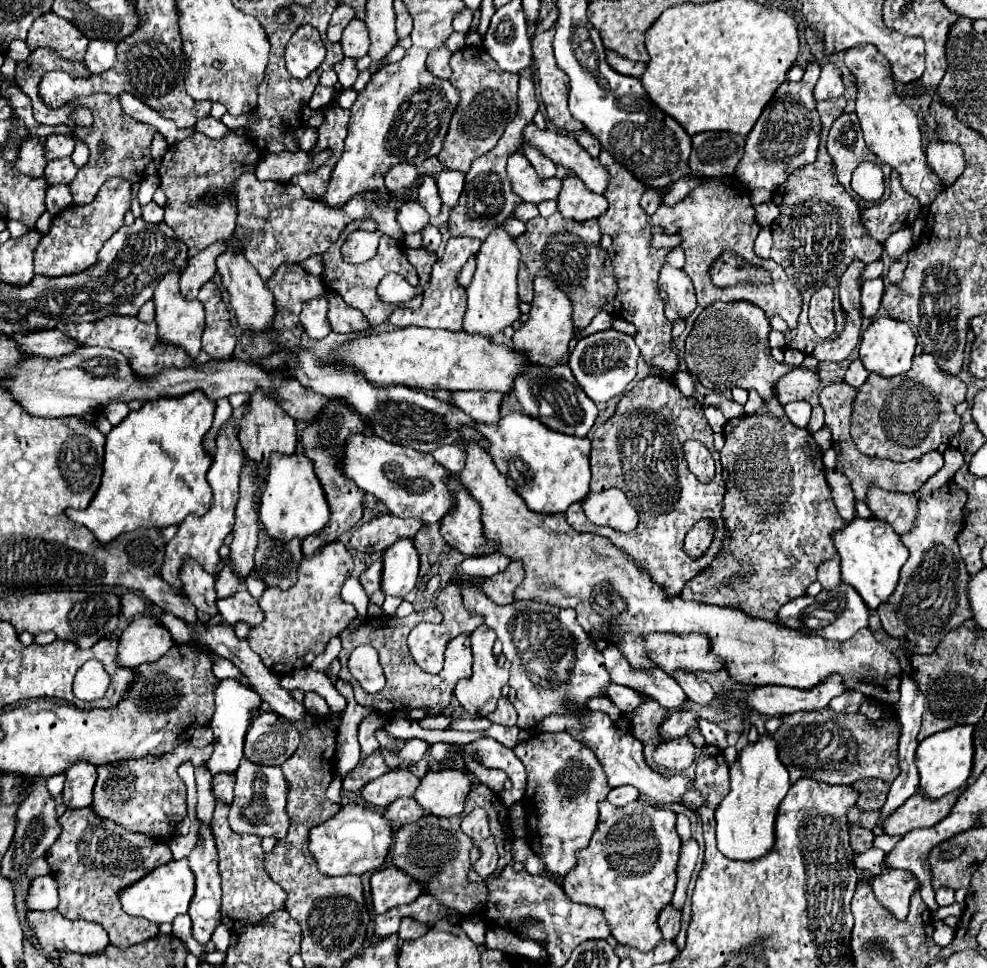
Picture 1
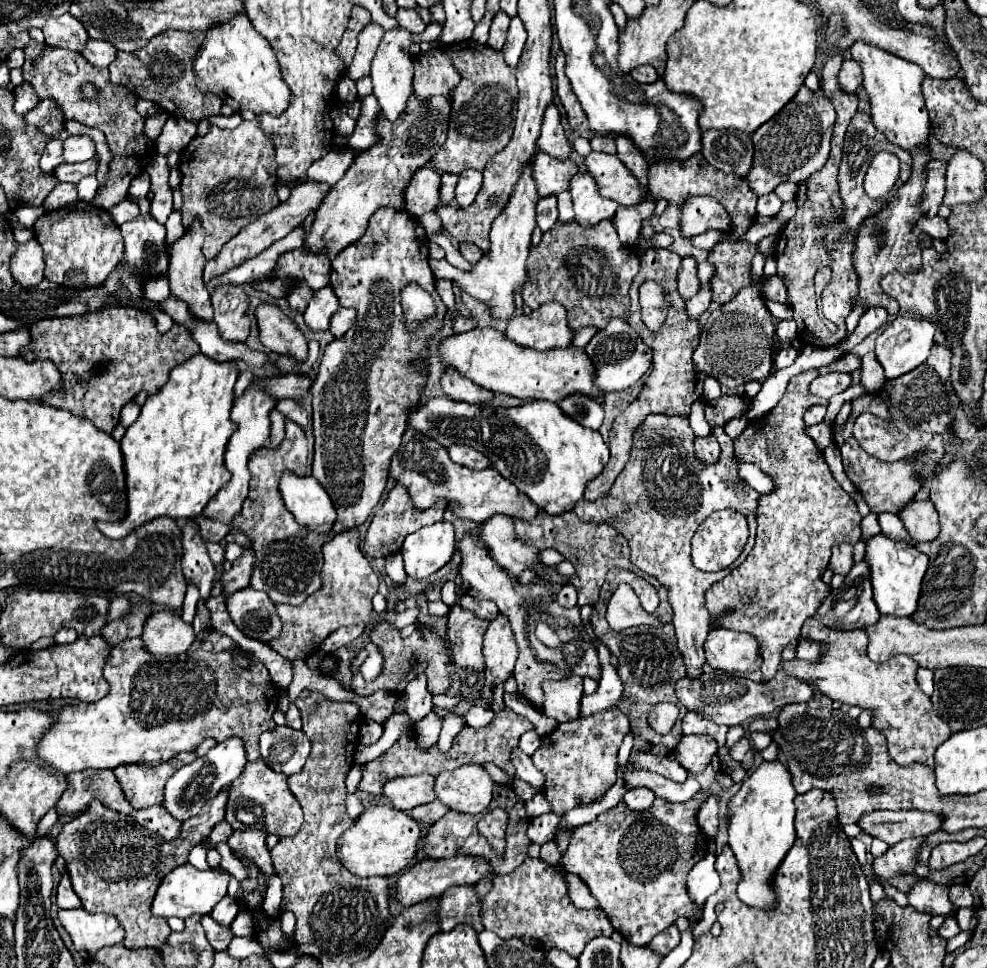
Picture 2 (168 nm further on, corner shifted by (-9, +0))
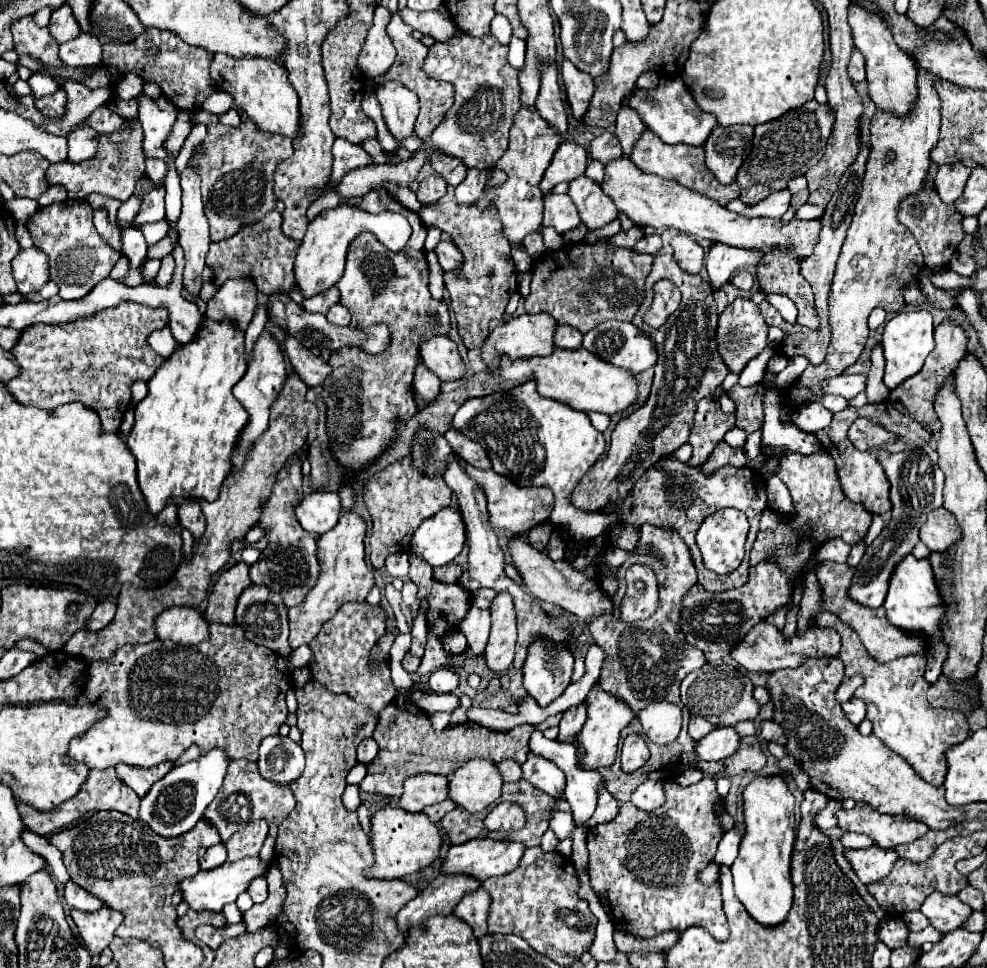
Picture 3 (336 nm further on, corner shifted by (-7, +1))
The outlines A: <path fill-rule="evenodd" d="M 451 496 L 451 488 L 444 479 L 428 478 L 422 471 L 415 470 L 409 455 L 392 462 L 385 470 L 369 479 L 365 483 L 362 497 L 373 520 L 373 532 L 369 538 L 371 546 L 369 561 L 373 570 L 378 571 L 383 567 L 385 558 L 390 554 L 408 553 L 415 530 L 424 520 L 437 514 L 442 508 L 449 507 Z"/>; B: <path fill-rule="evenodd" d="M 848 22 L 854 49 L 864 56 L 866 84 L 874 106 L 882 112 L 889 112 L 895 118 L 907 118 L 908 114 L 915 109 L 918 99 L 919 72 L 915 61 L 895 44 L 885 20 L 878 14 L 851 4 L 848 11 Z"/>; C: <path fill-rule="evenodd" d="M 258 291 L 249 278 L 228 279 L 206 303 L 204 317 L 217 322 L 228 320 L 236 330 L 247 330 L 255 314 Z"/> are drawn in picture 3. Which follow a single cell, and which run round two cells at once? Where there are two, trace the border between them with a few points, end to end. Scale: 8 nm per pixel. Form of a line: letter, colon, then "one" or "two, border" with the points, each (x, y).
A: one
B: one
C: one

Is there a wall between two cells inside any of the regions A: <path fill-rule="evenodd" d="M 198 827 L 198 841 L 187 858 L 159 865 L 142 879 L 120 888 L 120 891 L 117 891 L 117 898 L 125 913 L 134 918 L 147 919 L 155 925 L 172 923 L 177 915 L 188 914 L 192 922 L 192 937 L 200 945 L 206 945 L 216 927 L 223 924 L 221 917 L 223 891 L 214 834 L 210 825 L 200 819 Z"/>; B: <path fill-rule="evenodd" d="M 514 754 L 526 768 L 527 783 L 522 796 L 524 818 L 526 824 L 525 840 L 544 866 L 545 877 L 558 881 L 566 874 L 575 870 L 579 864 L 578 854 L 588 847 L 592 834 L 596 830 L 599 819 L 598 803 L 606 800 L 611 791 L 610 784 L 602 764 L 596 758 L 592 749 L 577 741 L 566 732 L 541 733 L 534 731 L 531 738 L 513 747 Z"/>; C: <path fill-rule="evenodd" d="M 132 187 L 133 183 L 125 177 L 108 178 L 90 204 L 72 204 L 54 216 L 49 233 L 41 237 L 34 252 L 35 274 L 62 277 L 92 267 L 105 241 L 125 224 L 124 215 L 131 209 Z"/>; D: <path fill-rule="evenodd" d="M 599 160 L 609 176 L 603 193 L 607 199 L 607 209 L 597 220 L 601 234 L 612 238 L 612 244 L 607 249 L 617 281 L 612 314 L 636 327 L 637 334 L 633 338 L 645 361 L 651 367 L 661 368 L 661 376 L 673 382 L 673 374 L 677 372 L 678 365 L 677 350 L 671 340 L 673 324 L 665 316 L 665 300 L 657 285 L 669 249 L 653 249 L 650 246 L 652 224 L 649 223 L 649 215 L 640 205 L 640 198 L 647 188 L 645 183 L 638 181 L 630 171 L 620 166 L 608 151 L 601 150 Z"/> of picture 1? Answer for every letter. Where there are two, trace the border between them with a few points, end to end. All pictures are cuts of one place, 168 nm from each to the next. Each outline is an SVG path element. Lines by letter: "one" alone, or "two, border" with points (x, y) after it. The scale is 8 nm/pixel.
A: two, border (187, 858), (188, 868), (194, 877), (194, 889), (187, 913)
B: one
C: one
D: one

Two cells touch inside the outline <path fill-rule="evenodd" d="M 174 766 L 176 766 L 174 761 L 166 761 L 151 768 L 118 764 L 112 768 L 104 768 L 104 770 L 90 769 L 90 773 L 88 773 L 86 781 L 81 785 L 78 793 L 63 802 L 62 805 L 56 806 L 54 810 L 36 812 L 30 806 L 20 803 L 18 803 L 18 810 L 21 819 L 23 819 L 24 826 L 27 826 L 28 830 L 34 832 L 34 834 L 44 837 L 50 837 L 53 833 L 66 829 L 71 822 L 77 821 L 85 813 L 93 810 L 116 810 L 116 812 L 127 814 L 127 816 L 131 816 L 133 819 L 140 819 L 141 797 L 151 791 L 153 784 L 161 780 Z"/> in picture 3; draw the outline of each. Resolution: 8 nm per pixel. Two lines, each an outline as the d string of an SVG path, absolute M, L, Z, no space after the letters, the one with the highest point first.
M174 761L162 762L151 768L142 768L128 764L118 764L115 767L118 777L137 793L137 796L143 797L151 791L153 784L158 782L168 774L176 764Z
M112 767L104 768L104 770L90 769L90 773L88 773L86 781L81 785L78 793L63 802L62 805L56 806L54 810L36 812L34 809L31 809L30 806L20 803L18 803L18 810L21 819L23 819L24 826L27 826L29 831L39 836L50 837L53 833L66 829L71 822L77 821L79 818L82 818L85 813L93 810L116 810L116 812L127 814L127 816L131 816L133 819L140 819L140 801L141 797L137 796L137 793L118 777L115 767Z

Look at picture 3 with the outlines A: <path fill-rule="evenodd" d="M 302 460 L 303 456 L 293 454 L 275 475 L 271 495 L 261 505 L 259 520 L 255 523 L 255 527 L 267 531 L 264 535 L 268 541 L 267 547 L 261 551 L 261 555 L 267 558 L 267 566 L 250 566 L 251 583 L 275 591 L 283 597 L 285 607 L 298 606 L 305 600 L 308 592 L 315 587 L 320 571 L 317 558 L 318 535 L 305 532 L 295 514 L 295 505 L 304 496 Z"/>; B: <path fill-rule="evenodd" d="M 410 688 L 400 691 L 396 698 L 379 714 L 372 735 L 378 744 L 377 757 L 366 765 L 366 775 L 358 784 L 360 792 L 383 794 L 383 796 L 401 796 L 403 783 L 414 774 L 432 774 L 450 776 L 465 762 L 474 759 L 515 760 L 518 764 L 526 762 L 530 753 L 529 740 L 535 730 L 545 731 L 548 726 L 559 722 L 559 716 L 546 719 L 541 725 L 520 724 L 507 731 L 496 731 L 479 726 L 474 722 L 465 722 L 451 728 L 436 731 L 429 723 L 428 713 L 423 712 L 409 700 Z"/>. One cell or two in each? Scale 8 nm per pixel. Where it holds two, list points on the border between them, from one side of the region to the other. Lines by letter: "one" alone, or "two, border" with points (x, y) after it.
A: one
B: one

